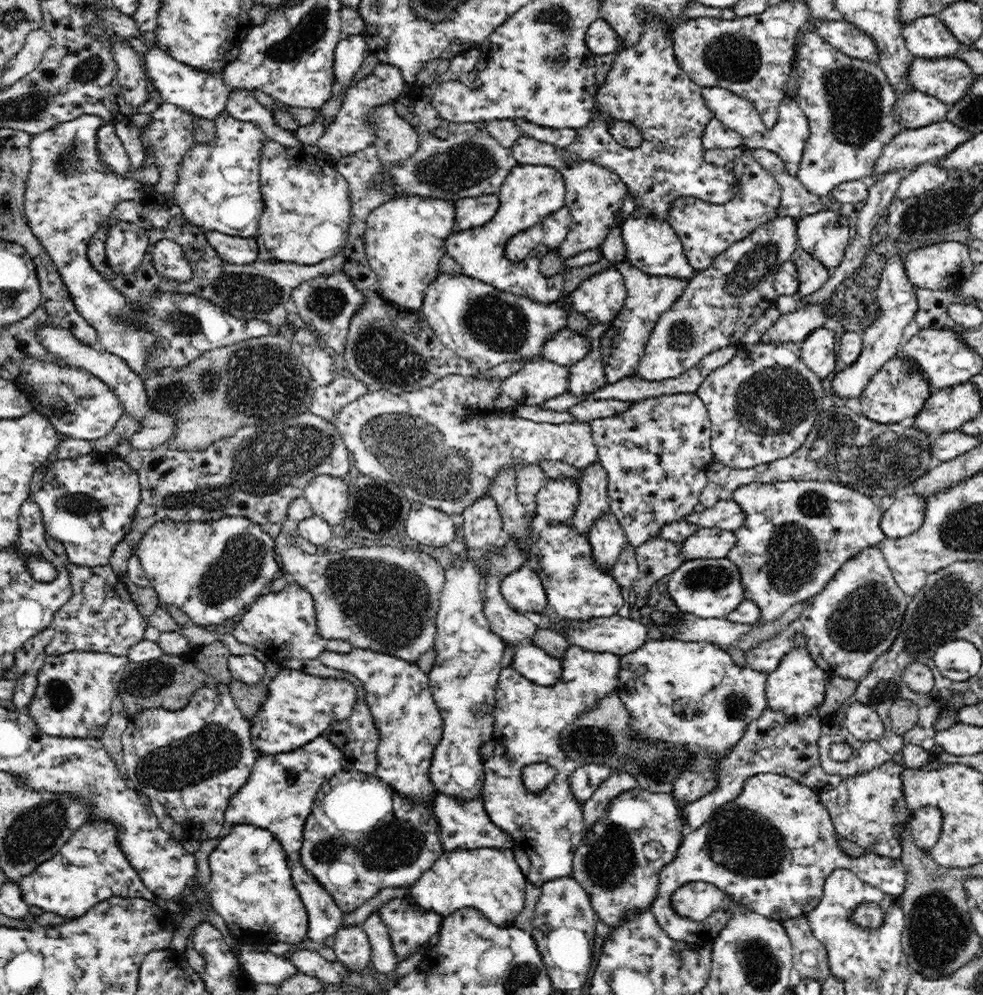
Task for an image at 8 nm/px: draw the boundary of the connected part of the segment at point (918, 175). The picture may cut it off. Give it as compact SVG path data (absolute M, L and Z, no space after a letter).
M937 162L920 165L916 171L901 181L895 196L900 200L916 198L934 188L938 189L948 180L948 171L944 171Z

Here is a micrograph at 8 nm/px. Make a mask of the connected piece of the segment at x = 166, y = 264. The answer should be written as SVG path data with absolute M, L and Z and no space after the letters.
M169 239L156 242L151 257L153 267L163 279L174 282L192 280L193 270L189 256L176 242Z

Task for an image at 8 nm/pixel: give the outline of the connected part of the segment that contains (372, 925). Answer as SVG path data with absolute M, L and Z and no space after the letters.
M372 911L363 920L363 930L371 946L370 967L378 976L388 976L400 962L390 939L387 926L378 911Z

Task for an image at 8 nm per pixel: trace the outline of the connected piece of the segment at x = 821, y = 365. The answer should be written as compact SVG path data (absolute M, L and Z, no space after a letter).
M820 327L813 330L799 345L800 358L821 379L834 372L836 364L834 331Z

